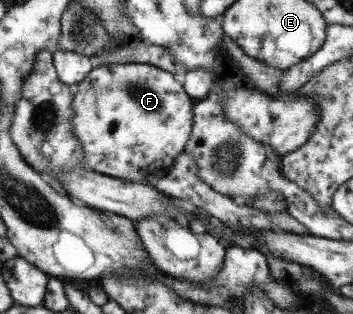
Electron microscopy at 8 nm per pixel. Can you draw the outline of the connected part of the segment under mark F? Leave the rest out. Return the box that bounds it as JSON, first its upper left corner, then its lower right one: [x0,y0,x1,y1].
[72,63,193,182]

